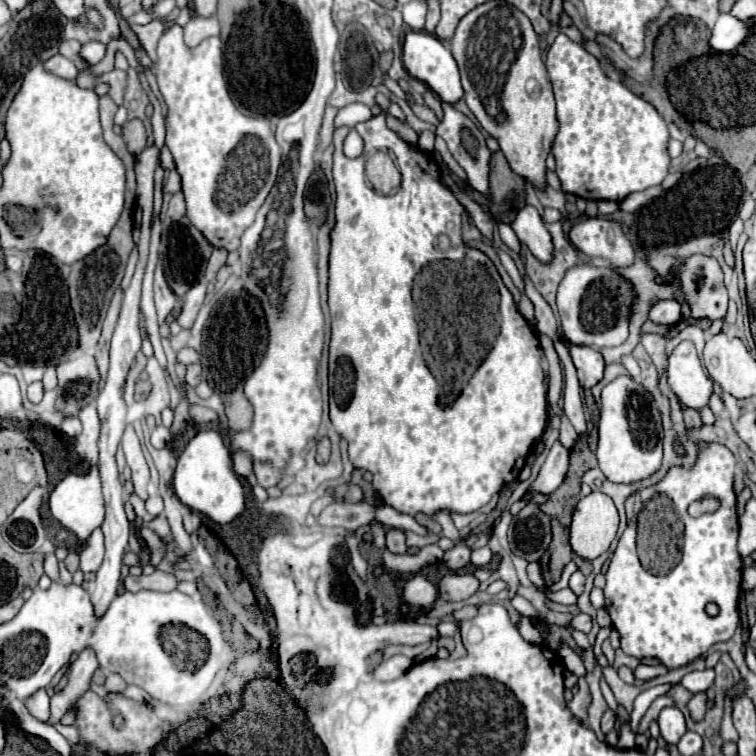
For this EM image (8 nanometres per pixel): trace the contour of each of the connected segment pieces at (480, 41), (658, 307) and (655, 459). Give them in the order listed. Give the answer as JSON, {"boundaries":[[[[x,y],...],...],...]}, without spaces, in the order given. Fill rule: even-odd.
{"boundaries":[[[[508,3],[478,5],[460,19],[452,37],[452,55],[460,67],[470,111],[498,141],[510,169],[534,187],[546,189],[546,157],[558,133],[558,119],[552,85],[530,19]],[[500,79],[506,81],[500,85]]],[[[660,301],[652,307],[650,319],[662,325],[674,325],[680,321],[680,303],[678,301]]],[[[618,375],[602,389],[600,421],[598,421],[598,449],[596,459],[602,473],[612,483],[632,483],[650,477],[662,463],[662,417],[658,405],[648,389],[644,389],[630,375]]]]}

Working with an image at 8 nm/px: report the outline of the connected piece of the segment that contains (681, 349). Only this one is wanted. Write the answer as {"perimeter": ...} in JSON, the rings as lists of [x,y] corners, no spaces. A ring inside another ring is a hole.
{"perimeter":[[[682,341],[668,357],[668,383],[674,395],[692,409],[708,405],[712,381],[706,377],[692,341]]]}

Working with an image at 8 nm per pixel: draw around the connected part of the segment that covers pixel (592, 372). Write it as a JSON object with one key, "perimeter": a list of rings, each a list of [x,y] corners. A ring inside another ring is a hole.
{"perimeter":[[[568,345],[568,351],[576,365],[580,385],[584,389],[594,387],[602,379],[602,371],[604,371],[604,359],[600,351],[594,347],[584,347],[584,345]]]}

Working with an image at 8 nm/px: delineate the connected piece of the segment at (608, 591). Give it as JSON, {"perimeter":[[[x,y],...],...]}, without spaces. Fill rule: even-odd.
{"perimeter":[[[720,443],[698,445],[696,463],[690,469],[676,465],[662,481],[626,499],[624,507],[630,521],[610,559],[604,587],[606,609],[620,633],[620,649],[624,653],[638,659],[654,657],[668,669],[676,669],[694,663],[712,645],[734,635],[740,623],[738,600],[742,581],[742,559],[736,549],[734,469],[736,457],[728,447]],[[702,495],[718,497],[720,509],[714,515],[690,517],[688,505]],[[634,497],[650,497],[638,513],[634,511]],[[710,601],[718,603],[718,617],[706,615],[704,607]]]}

